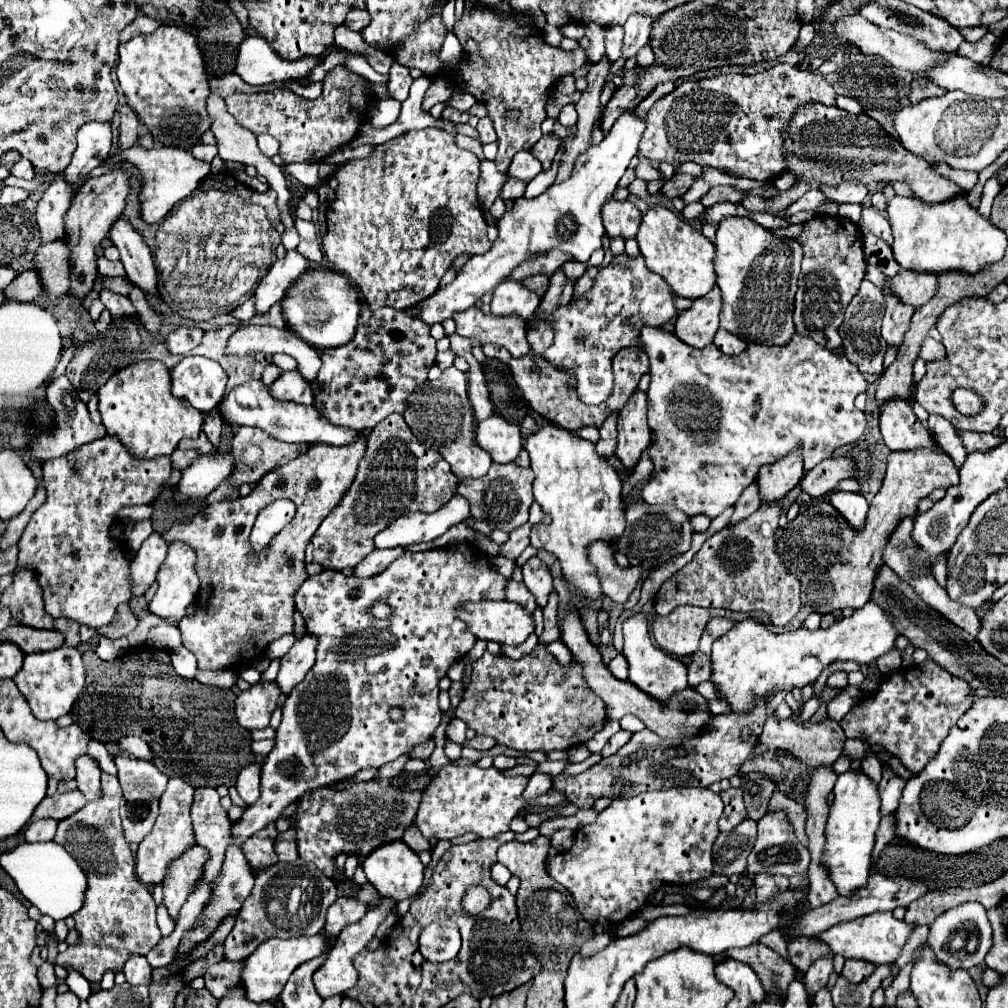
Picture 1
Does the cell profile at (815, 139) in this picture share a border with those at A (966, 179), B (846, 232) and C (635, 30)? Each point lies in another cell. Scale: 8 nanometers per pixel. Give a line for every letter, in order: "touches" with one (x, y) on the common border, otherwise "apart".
A: touches (949, 179)
B: apart
C: apart

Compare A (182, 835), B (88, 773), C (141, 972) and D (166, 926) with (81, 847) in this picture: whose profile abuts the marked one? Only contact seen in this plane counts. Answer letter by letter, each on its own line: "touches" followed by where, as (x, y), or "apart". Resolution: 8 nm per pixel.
A: touches (136, 875)
B: touches (100, 788)
C: touches (132, 956)
D: touches (157, 923)

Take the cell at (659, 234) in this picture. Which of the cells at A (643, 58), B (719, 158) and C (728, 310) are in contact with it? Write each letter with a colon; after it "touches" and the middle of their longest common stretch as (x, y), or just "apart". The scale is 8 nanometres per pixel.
A: apart
B: apart
C: touches (712, 264)

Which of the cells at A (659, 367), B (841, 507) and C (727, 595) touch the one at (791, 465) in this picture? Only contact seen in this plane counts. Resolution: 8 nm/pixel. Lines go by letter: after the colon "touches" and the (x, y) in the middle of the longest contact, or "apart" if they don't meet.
A: touches (772, 463)
B: apart
C: touches (770, 504)

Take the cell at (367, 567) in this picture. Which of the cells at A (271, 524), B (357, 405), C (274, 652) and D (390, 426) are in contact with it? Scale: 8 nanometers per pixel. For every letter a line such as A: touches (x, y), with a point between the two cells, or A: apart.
A: apart
B: apart
C: apart
D: touches (364, 557)

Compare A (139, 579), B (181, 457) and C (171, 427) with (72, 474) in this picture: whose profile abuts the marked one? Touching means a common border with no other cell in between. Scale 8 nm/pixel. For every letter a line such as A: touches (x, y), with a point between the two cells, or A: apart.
A: touches (127, 579)
B: touches (170, 463)
C: touches (130, 453)

